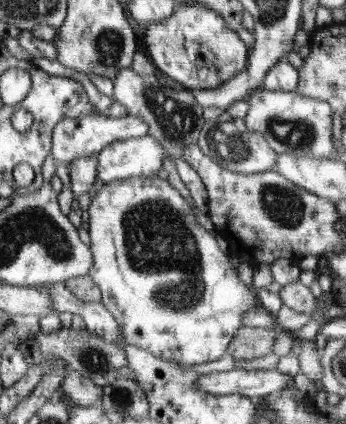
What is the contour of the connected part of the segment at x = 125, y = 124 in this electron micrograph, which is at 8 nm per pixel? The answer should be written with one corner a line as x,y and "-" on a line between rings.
107,114
84,115
75,119
64,119
56,125
52,134
51,152
55,163
64,163
67,167
73,161
81,157
96,155
110,142
120,141
128,138
144,137
149,126
138,117
127,115
126,117
111,118

